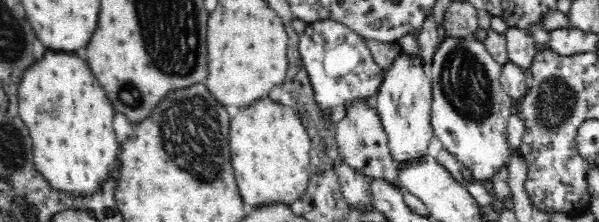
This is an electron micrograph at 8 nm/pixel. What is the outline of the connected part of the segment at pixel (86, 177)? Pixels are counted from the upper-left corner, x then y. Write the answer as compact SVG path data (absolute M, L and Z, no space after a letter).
M47 54L39 66L31 66L19 86L19 114L33 138L35 168L51 188L89 196L99 190L99 182L103 186L113 176L119 156L113 132L115 110L81 58Z

